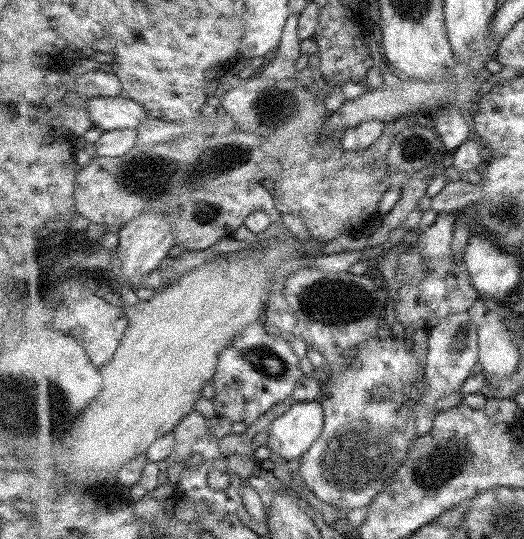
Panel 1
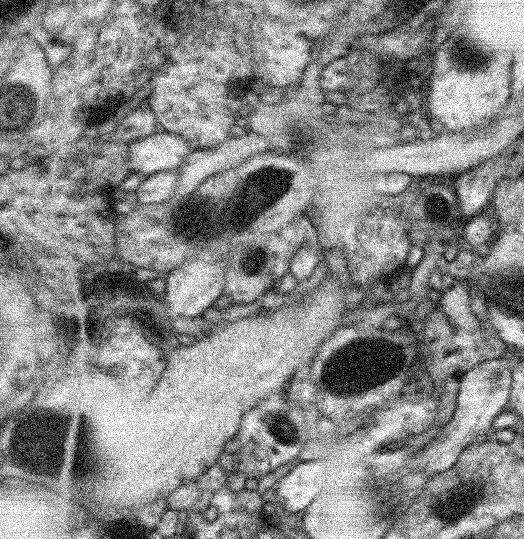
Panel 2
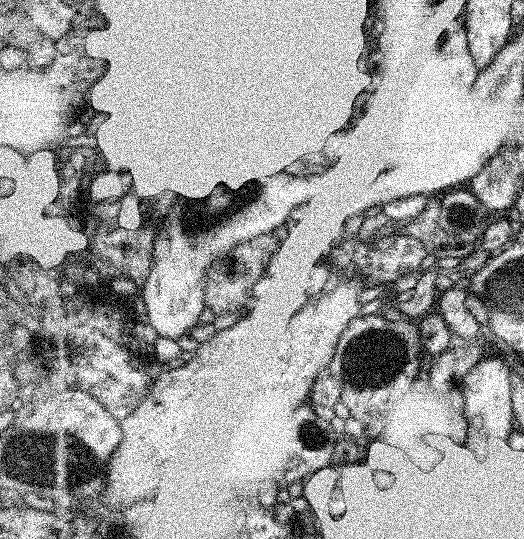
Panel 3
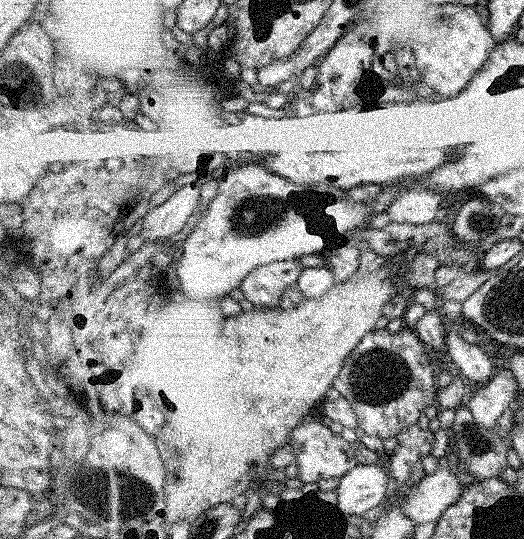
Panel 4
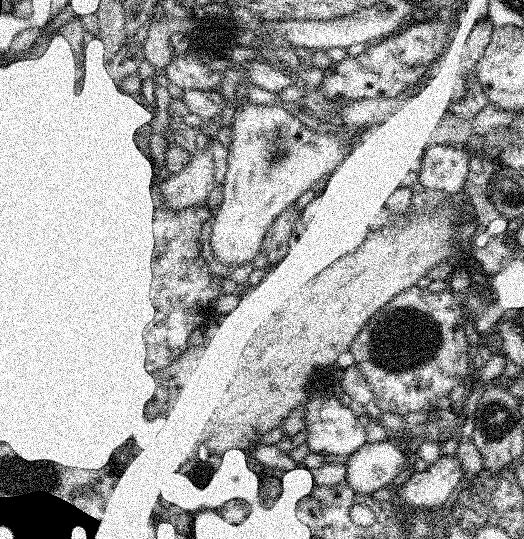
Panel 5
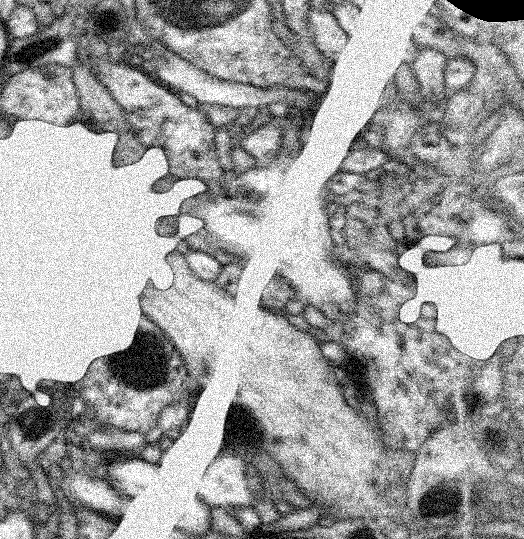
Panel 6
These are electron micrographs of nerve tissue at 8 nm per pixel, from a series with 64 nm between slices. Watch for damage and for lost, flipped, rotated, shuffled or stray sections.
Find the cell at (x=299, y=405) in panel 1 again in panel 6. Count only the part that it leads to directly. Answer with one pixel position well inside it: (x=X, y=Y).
(x=137, y=480)

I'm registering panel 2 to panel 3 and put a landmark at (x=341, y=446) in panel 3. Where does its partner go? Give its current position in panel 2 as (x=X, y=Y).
(x=311, y=445)

